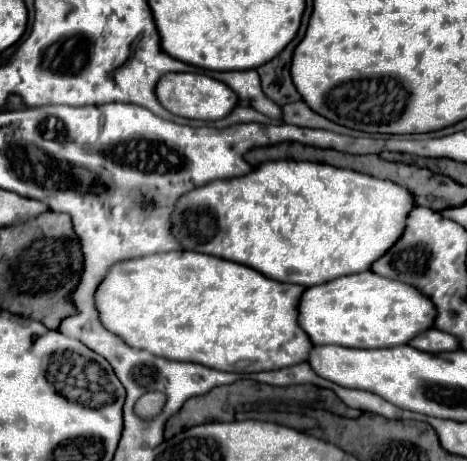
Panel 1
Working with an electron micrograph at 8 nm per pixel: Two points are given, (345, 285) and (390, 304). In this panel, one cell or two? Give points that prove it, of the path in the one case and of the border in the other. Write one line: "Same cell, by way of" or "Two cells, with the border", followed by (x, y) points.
Same cell, by way of (366, 295)

